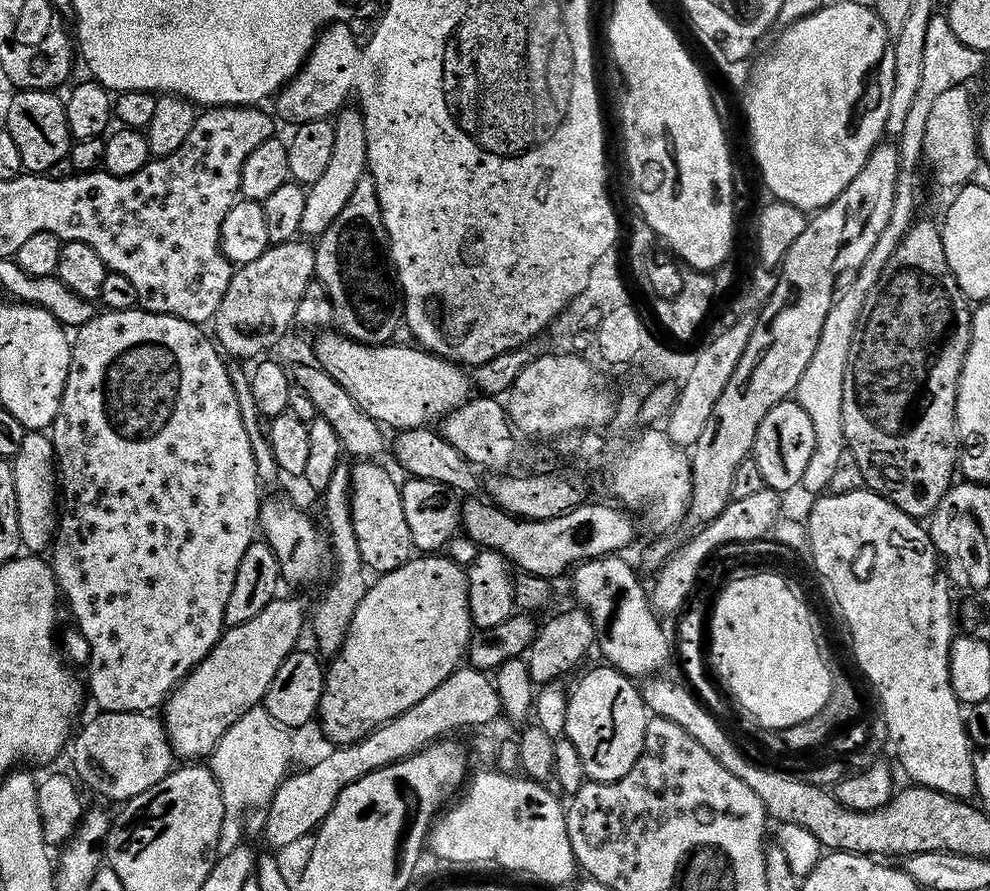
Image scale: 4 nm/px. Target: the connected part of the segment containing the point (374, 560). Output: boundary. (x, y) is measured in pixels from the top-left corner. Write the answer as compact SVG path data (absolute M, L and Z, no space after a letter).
M360 462L357 468L351 469L352 514L354 530L357 532L358 546L365 565L373 573L383 574L393 572L406 566L414 558L417 551L412 540L410 522L406 522L406 506L401 485L384 468L379 468L376 462Z

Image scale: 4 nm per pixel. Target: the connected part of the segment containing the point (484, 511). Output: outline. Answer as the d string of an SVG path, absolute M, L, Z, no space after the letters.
M469 503L464 509L463 531L481 549L491 550L500 553L513 565L516 564L523 573L529 576L542 576L545 578L557 578L564 571L575 569L585 558L598 556L611 556L623 553L623 548L628 548L636 540L636 532L632 529L632 520L627 511L619 507L611 508L608 504L585 503L574 512L569 512L558 520L525 520L507 513L495 503L472 504Z

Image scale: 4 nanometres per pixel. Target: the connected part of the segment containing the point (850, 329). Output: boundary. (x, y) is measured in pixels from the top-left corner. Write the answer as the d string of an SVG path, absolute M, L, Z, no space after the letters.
M845 313L829 317L820 335L818 350L802 374L802 382L796 388L795 399L810 414L816 427L816 453L810 458L810 470L806 470L803 491L808 491L812 498L827 493L840 468L844 456L846 460L846 441L844 439L844 391L848 385L850 365L854 355L854 345L858 336L856 326Z

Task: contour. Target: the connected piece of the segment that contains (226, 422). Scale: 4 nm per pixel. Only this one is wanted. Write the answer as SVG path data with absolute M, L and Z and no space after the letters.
M108 310L103 314L97 315L96 319L90 321L86 327L79 329L74 336L72 372L68 376L68 386L64 391L64 406L60 414L58 427L55 429L55 432L57 431L56 436L54 435L56 459L58 461L58 480L62 485L62 504L64 509L60 517L60 526L56 533L54 547L50 552L50 563L56 574L56 581L59 584L63 599L66 601L66 604L72 607L72 616L80 623L80 628L84 631L84 636L88 639L89 646L92 647L92 692L90 688L90 696L91 699L92 696L96 699L97 709L105 712L147 712L152 714L157 710L163 709L168 703L169 696L216 649L226 631L230 598L234 594L234 588L238 582L238 572L242 566L242 560L246 558L246 552L250 550L252 544L257 543L258 533L262 528L262 499L260 500L262 481L259 478L258 462L255 461L250 437L246 434L245 423L242 422L242 413L239 410L235 388L232 385L230 368L224 365L225 357L222 355L221 349L213 343L210 336L210 341L208 341L208 336L204 331L205 329L201 325L191 324L189 320L183 320L177 316L159 316L153 312L143 310L133 310L131 312L113 312Z

